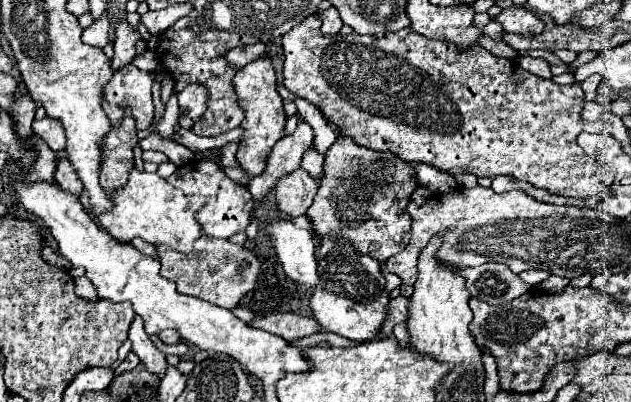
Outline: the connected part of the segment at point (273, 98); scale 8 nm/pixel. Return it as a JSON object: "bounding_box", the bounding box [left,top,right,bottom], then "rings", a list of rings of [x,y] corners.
{"bounding_box":[232,56,286,176],"rings":[[[268,56],[256,58],[254,62],[240,68],[232,82],[236,86],[240,104],[246,110],[246,118],[242,122],[242,128],[246,132],[240,138],[240,150],[238,150],[236,158],[238,158],[240,166],[244,166],[244,170],[250,176],[258,176],[266,168],[266,156],[270,154],[272,146],[284,136],[282,130],[284,130],[284,122],[286,122],[284,104],[282,104],[282,98],[276,90],[276,74],[274,74],[274,68],[272,68],[272,60]]]}

